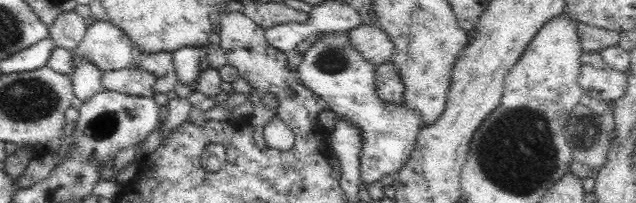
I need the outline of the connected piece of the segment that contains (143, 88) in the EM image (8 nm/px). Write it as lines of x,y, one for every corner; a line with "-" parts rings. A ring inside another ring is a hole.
143,68
108,70
102,73
101,88
128,96
152,97
156,79
153,74

